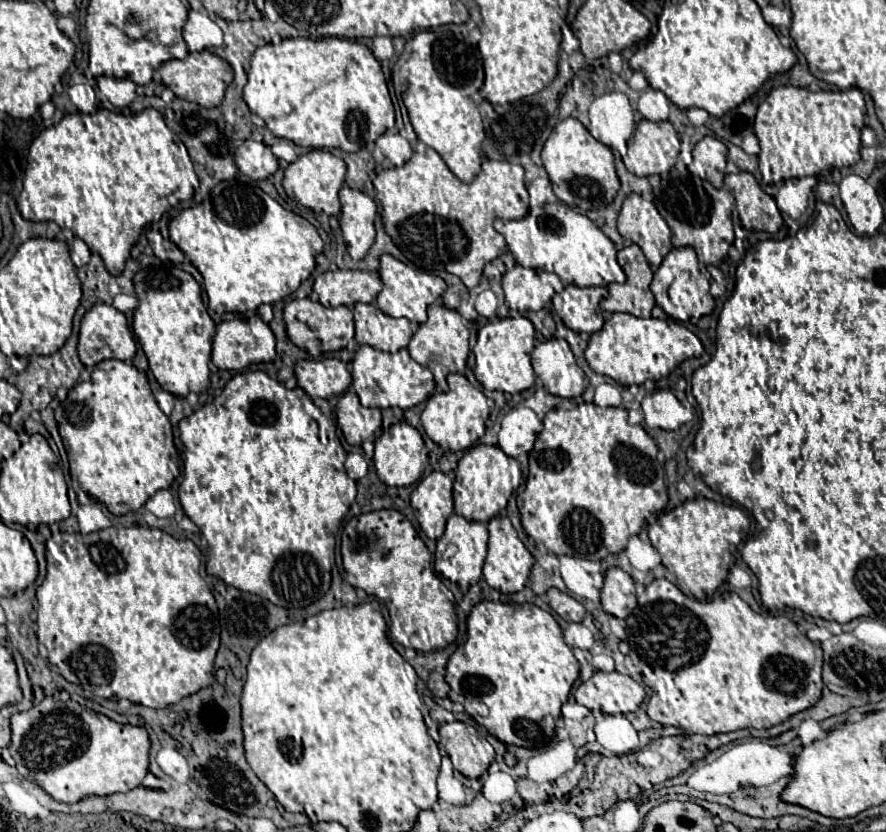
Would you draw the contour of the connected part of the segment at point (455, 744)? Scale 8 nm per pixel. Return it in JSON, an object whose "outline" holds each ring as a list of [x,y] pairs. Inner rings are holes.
{"outline":[[[461,721],[445,723],[439,727],[439,735],[439,745],[447,751],[455,771],[469,779],[481,777],[495,759],[495,749],[473,725]]]}

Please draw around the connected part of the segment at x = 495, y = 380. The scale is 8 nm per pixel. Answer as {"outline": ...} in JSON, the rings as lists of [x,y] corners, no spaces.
{"outline":[[[505,317],[483,325],[477,333],[477,343],[473,347],[477,365],[475,377],[489,391],[505,391],[505,393],[521,393],[535,383],[535,373],[531,367],[531,351],[535,343],[533,323],[525,317]]]}

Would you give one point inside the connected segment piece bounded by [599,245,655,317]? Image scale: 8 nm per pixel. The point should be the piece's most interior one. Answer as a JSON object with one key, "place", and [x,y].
{"place":[633,296]}

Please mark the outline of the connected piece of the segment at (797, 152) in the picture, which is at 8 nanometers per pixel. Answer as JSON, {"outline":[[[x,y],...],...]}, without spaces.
{"outline":[[[777,87],[773,89],[767,99],[759,105],[753,121],[754,133],[759,139],[761,153],[759,153],[759,169],[761,169],[762,182],[779,183],[791,177],[807,177],[819,175],[825,169],[841,169],[855,165],[861,149],[861,129],[865,125],[865,101],[859,89],[845,89],[845,91],[817,91],[811,93],[803,87]]]}

